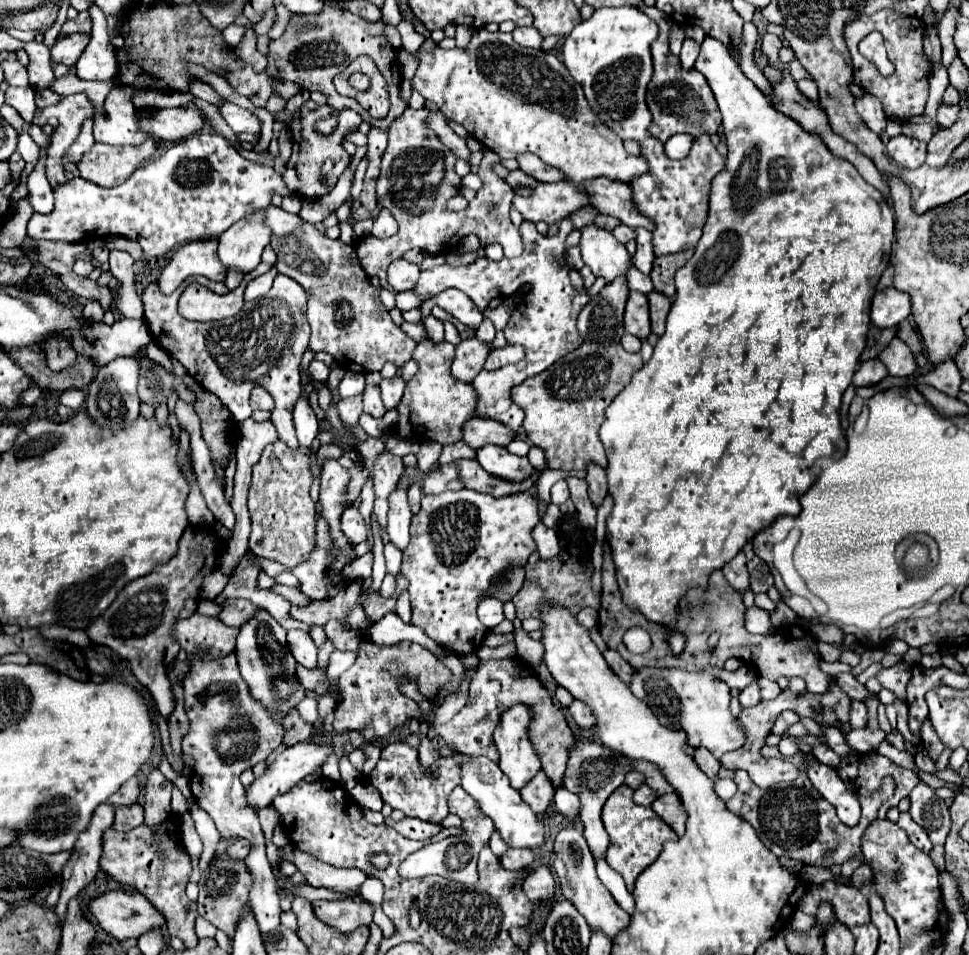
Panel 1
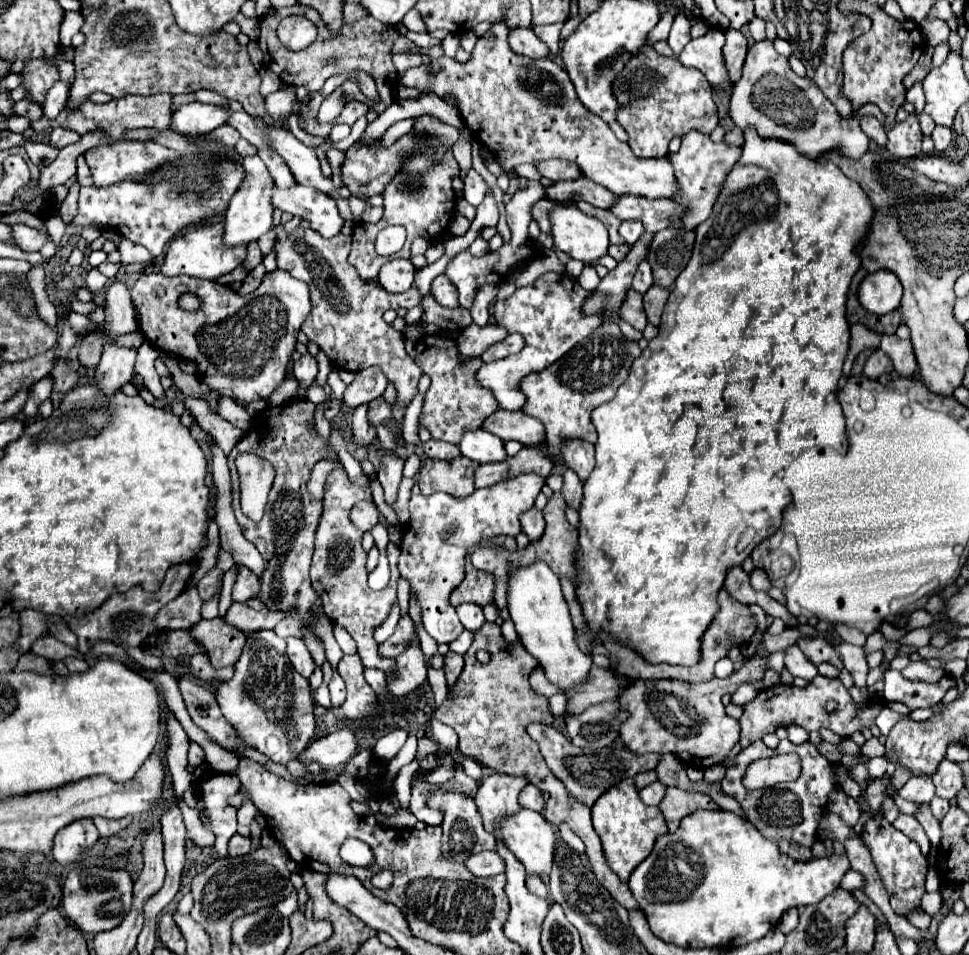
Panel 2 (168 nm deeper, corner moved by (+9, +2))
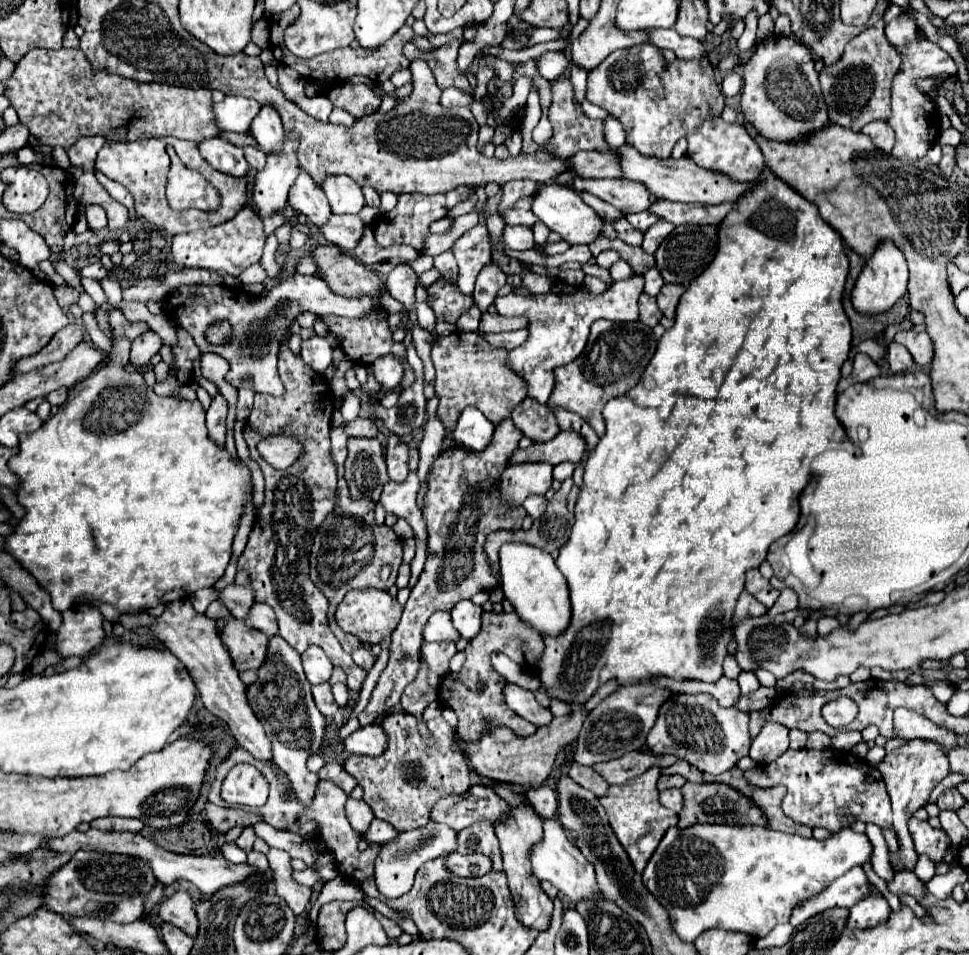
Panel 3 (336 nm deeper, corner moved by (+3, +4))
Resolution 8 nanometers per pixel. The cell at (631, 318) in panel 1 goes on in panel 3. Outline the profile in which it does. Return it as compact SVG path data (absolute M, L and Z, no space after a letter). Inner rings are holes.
M640 294L640 320L648 326L656 326L660 322L662 314L660 308L656 306L656 298L650 294Z

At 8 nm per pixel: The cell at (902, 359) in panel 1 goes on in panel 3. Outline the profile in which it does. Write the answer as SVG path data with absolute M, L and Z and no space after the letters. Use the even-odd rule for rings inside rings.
M900 330L894 336L894 342L906 346L916 362L916 366L926 366L932 362L932 354L934 354L934 346L932 346L932 338L928 338L926 332L914 332L914 330Z

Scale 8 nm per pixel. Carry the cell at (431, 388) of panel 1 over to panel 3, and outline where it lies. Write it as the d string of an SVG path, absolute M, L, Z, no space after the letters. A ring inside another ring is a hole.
M452 332L450 336L438 338L432 346L432 362L436 366L436 396L440 398L438 406L438 416L446 430L454 430L456 418L466 406L476 406L492 424L498 424L504 418L510 418L512 410L526 398L524 390L524 378L516 378L512 370L508 370L508 352L504 348L494 348L490 346L480 334L476 332Z

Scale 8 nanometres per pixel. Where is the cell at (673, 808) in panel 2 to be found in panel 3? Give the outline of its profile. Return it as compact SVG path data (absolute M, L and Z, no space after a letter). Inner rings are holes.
M686 782L682 788L684 794L684 810L680 814L680 828L688 828L694 824L734 824L734 826L764 826L768 828L768 820L764 818L764 812L750 800L744 798L738 790L732 790L728 784L718 784L718 782L704 782L704 784L692 784Z

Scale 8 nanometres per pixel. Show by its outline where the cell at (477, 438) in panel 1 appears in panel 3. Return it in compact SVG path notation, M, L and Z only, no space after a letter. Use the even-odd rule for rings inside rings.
M526 398L516 406L512 420L532 442L546 442L560 432L554 412L548 410L546 404L532 402L532 398Z

